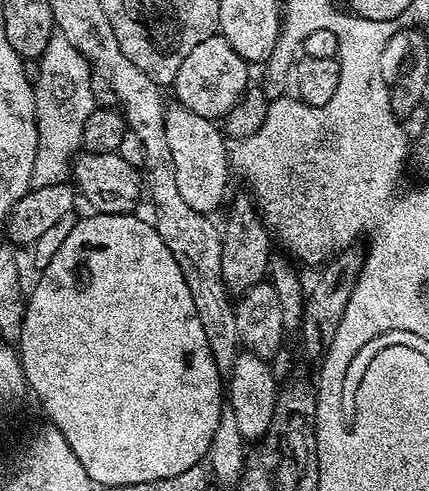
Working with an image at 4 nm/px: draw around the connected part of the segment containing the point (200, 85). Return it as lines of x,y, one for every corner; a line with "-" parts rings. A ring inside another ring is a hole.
216,35
197,43
181,67
177,67
177,75
173,92
174,100
202,117
212,119
226,118
227,113
241,100
249,88
247,82
248,62
244,61
222,35

